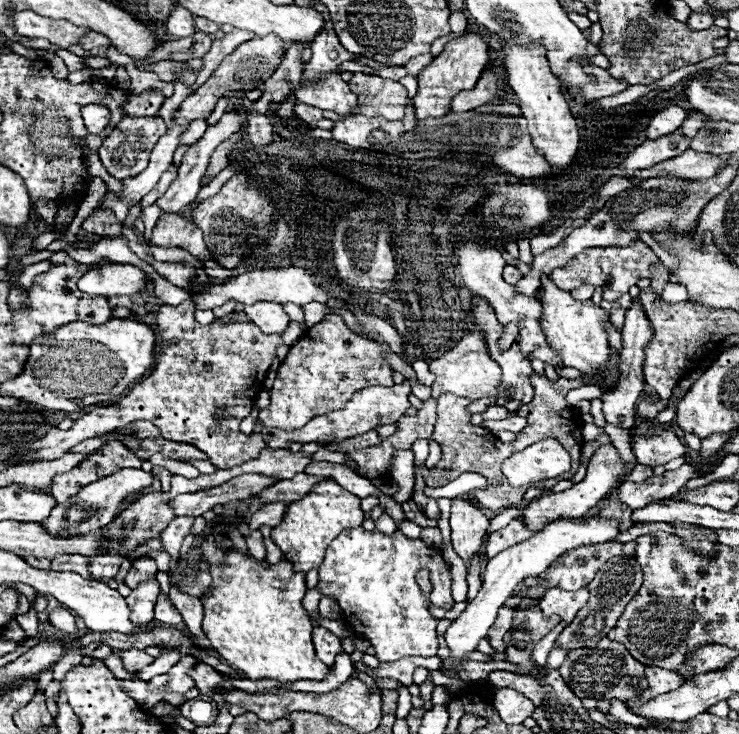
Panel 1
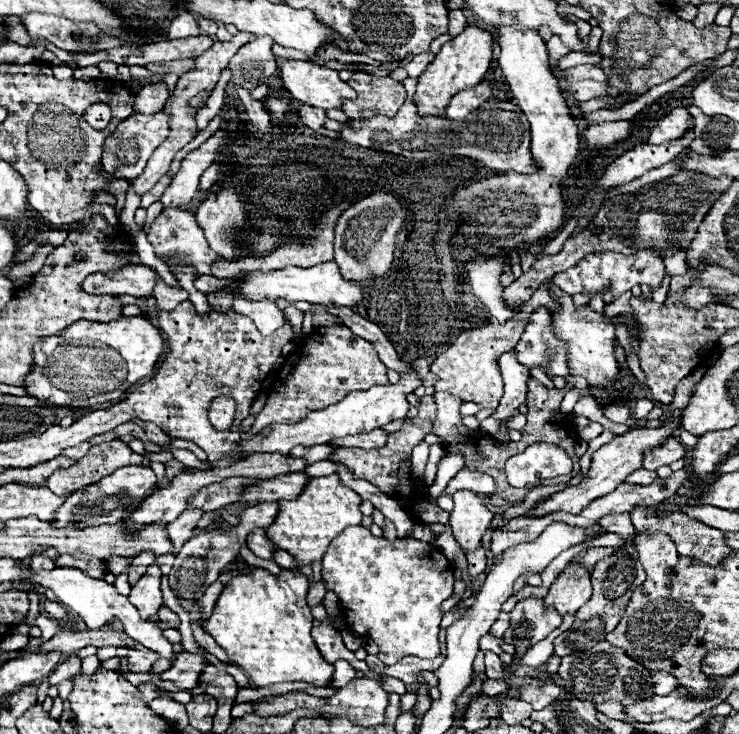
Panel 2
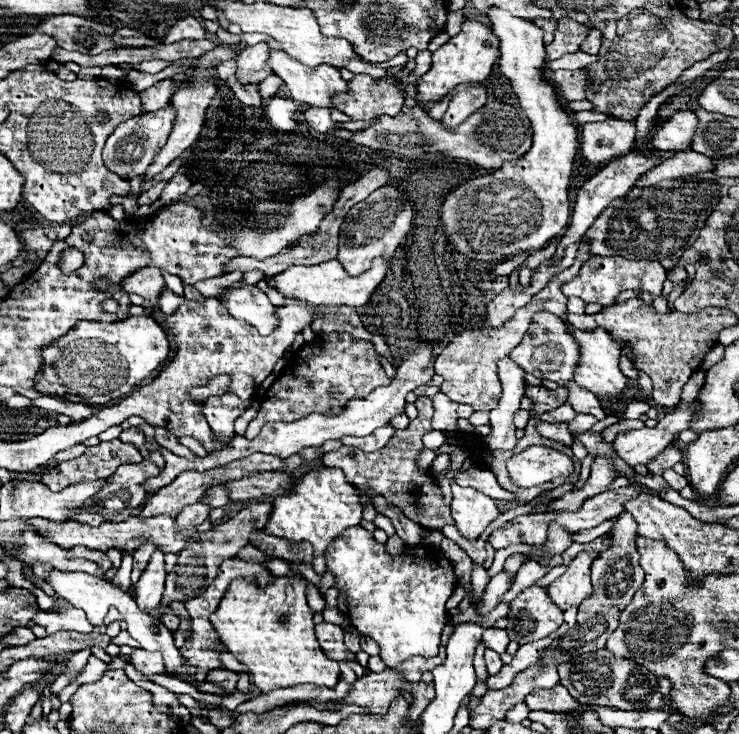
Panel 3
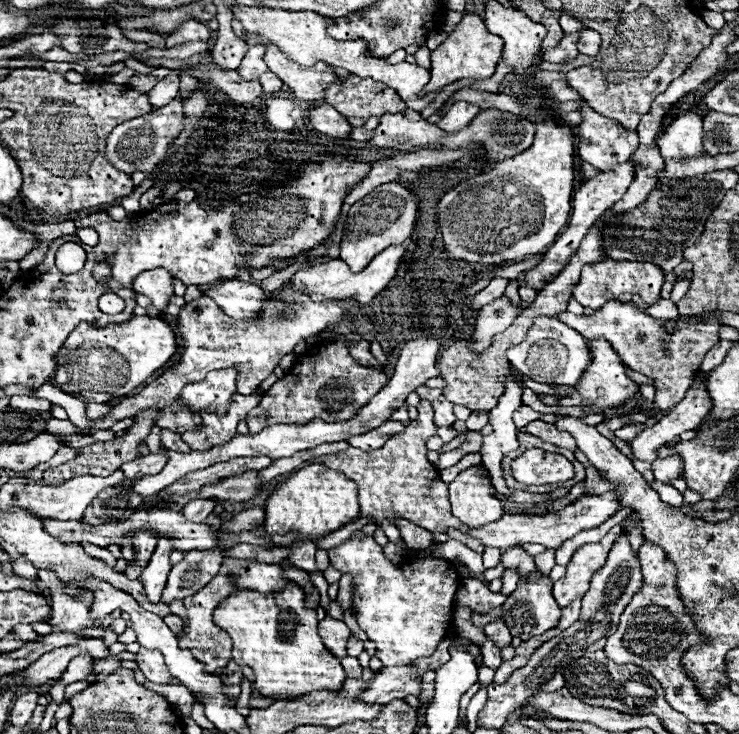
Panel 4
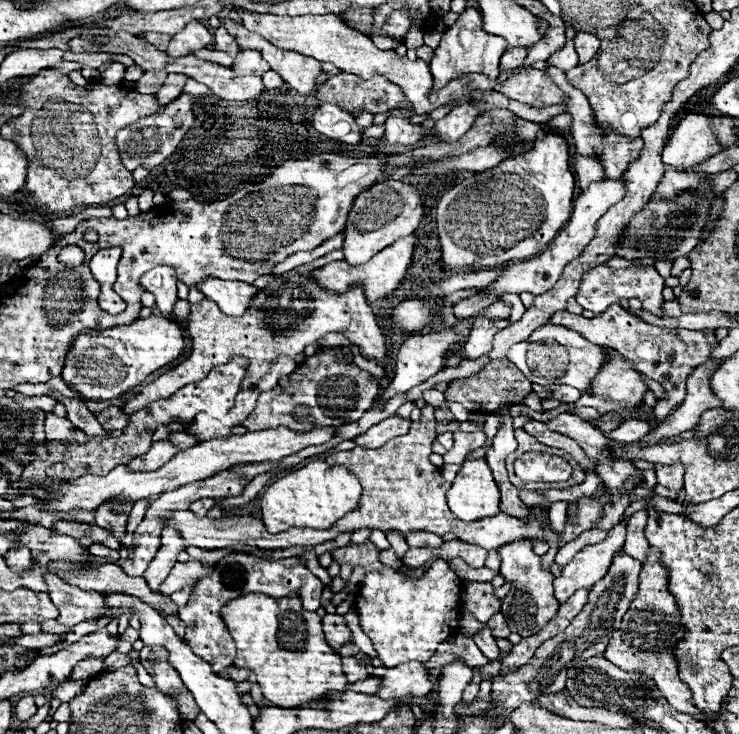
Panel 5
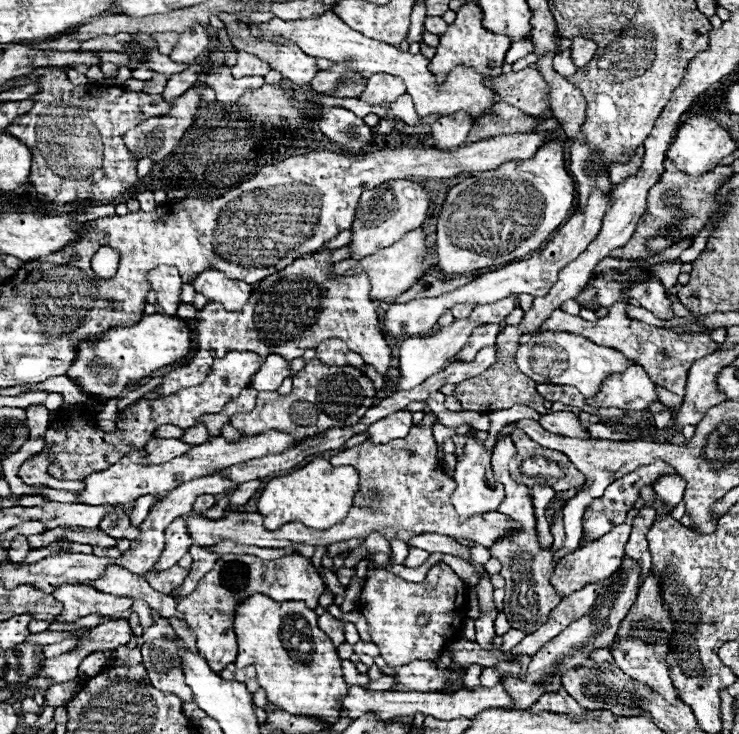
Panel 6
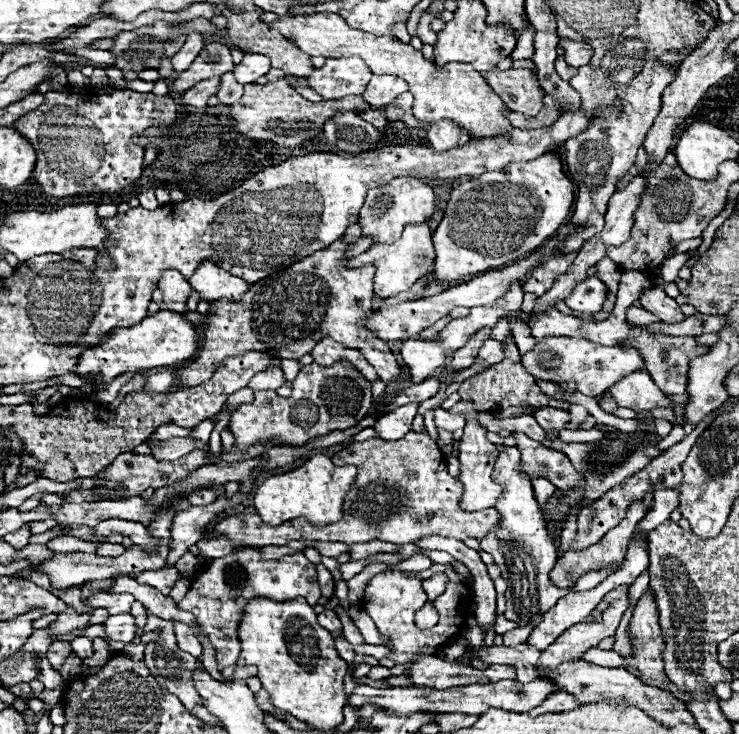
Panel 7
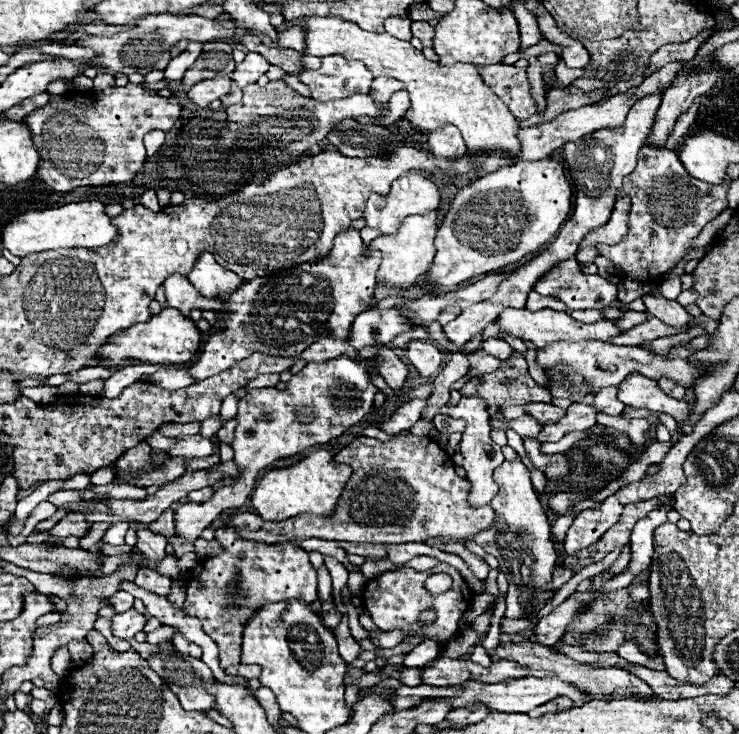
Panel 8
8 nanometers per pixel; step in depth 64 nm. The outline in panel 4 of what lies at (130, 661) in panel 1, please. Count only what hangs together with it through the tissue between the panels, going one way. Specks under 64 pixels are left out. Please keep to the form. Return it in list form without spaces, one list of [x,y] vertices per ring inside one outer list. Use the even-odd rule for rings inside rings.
[[[140,648],[136,662],[138,662],[140,670],[144,672],[144,676],[148,680],[152,680],[154,684],[174,684],[176,678],[170,674],[168,666],[164,664],[164,656],[160,654],[160,650]]]

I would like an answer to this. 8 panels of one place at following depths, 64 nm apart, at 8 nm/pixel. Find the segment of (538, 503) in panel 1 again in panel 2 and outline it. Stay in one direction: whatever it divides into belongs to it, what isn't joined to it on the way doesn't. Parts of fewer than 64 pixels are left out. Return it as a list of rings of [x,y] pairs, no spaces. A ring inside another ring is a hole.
[[[670,418],[666,420],[660,428],[632,428],[622,436],[616,436],[610,444],[604,444],[598,452],[594,452],[592,456],[592,466],[588,476],[578,484],[578,486],[570,486],[566,490],[562,490],[560,494],[552,494],[548,500],[540,502],[536,506],[536,510],[532,510],[532,516],[546,516],[552,512],[570,512],[570,514],[580,514],[584,510],[584,506],[588,506],[592,500],[610,494],[618,484],[624,482],[624,478],[628,474],[632,474],[634,470],[638,470],[642,466],[642,454],[646,450],[654,450],[656,446],[662,446],[664,440],[668,440],[670,436],[674,436],[674,432],[680,430],[680,418]]]

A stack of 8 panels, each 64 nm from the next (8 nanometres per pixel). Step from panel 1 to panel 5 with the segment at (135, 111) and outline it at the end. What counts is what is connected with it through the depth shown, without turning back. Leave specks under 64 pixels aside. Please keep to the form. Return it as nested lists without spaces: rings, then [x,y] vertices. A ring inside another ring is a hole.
[[[168,74],[166,82],[162,84],[160,92],[156,94],[156,100],[162,106],[166,106],[168,102],[172,102],[174,98],[178,98],[182,94],[182,88],[184,88],[186,80],[188,80],[188,76],[184,76],[184,74]]]

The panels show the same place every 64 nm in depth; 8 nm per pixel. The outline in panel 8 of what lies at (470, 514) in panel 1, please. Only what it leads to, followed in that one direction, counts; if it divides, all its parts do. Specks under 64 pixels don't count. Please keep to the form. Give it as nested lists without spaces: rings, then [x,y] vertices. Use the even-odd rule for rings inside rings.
[[[462,396],[458,406],[448,410],[448,412],[450,412],[450,416],[462,418],[466,422],[466,430],[464,430],[462,440],[460,440],[460,454],[464,456],[462,468],[466,470],[466,480],[472,486],[468,500],[472,502],[472,506],[486,506],[486,504],[490,504],[490,500],[498,492],[498,486],[492,480],[492,474],[494,474],[496,466],[500,466],[500,462],[504,462],[500,446],[496,446],[490,438],[490,414],[486,410],[486,404],[480,396]]]

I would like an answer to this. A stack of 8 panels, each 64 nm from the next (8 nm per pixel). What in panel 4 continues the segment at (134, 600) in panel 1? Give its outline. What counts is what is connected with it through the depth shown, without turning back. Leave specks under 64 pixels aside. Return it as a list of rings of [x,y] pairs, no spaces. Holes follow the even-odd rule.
[[[160,538],[158,546],[152,554],[150,564],[144,568],[140,574],[140,582],[144,584],[148,602],[160,602],[160,594],[164,590],[164,578],[168,576],[168,570],[172,568],[170,564],[170,554],[172,554],[172,540],[170,538]]]

